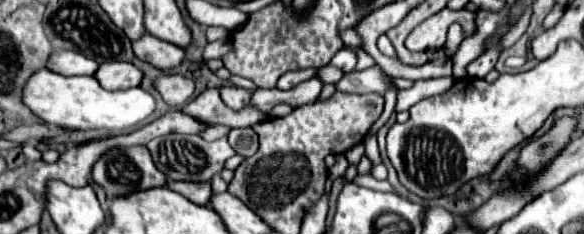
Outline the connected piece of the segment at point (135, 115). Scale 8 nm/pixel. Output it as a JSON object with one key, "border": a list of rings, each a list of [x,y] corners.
{"border":[[[41,69],[31,77],[23,91],[27,107],[49,125],[67,129],[105,129],[125,131],[155,113],[155,99],[141,87],[125,91],[107,91],[99,85],[97,77],[65,77],[49,69]]]}

